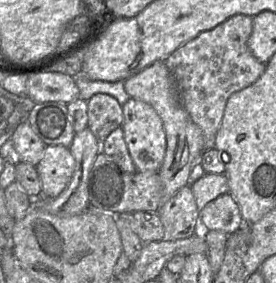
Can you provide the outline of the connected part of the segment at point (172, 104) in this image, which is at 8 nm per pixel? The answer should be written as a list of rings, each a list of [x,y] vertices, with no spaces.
[[[156,61],[138,74],[125,80],[125,91],[130,98],[151,105],[160,116],[166,134],[166,153],[158,170],[162,183],[161,206],[165,204],[183,186],[188,184],[194,166],[201,163],[204,152],[201,129],[192,121],[182,106],[176,83],[164,61]]]

